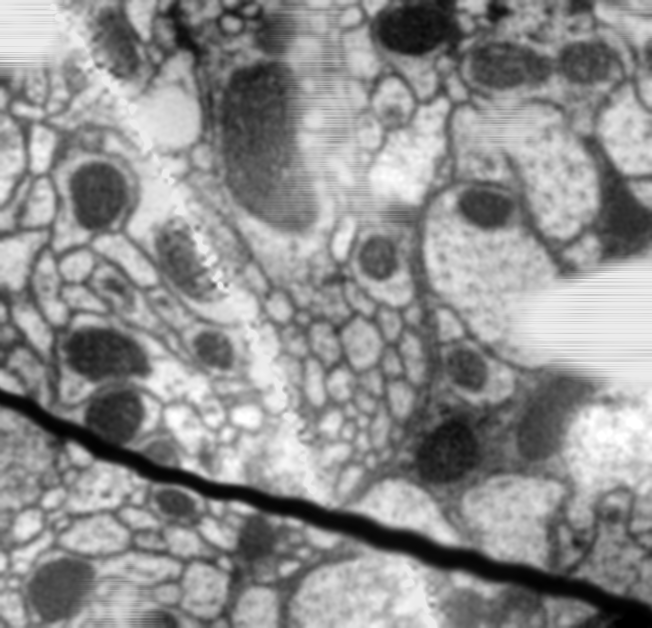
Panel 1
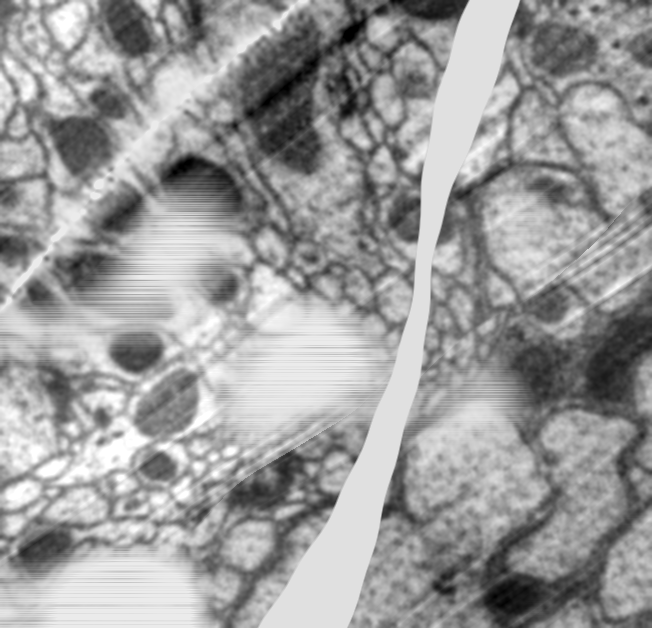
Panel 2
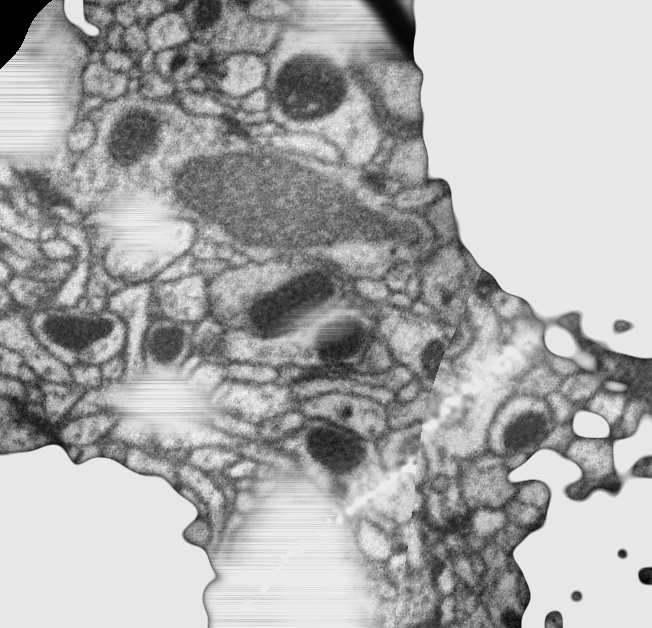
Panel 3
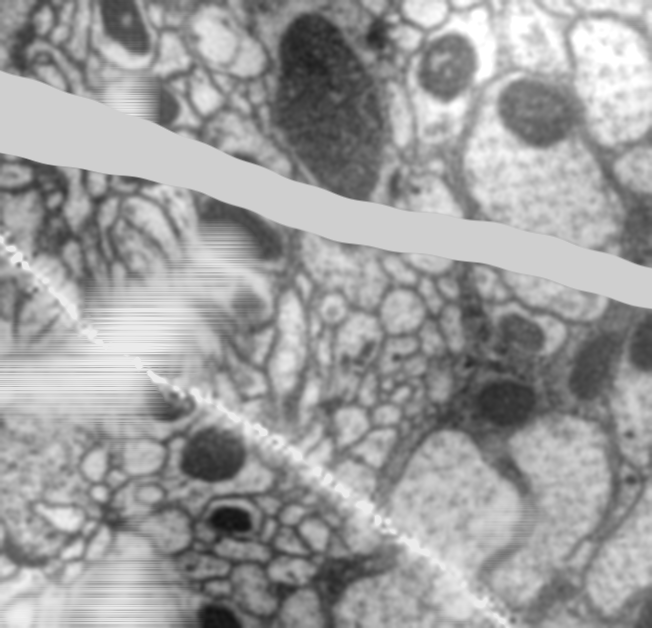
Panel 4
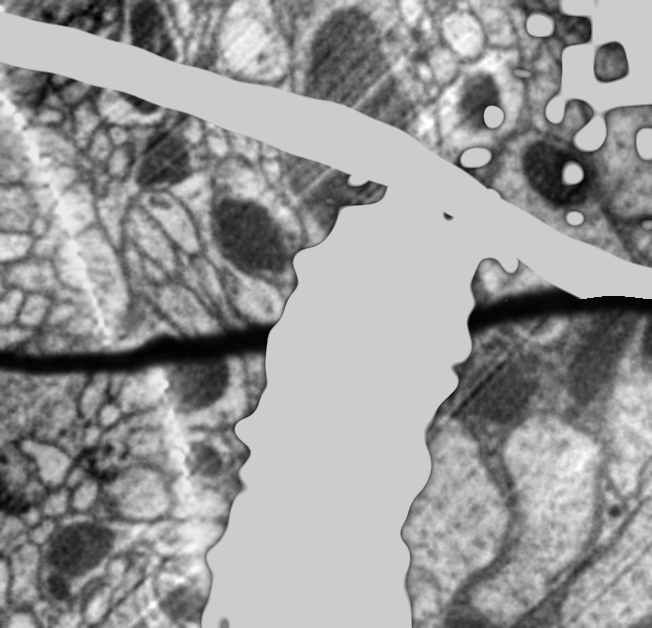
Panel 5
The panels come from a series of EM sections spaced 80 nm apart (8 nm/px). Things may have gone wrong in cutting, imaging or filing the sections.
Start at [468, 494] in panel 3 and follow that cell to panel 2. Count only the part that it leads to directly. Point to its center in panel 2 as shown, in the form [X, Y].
[81, 506]

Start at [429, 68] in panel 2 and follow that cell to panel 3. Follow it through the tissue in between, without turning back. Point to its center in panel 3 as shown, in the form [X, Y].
[239, 74]

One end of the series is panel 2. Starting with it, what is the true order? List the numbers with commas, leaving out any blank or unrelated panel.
2, 1, 5, 4, 3

